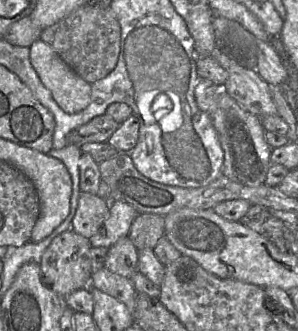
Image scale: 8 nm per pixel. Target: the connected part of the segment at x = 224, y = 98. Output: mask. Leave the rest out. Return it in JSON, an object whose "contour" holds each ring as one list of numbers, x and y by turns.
{"contour":[[199,79,194,89,198,107,207,112,218,133,224,152,222,175,237,183,257,187,265,184,266,174,272,165,270,155,272,148,265,138,260,117,245,110,219,85,207,79]]}

